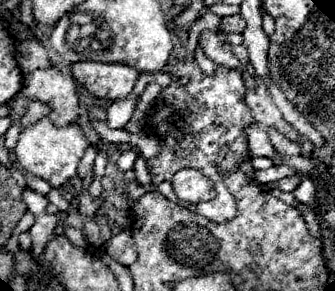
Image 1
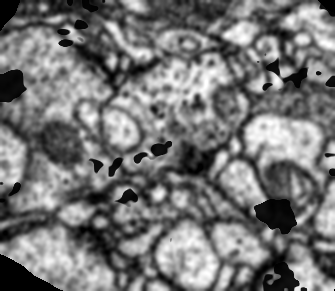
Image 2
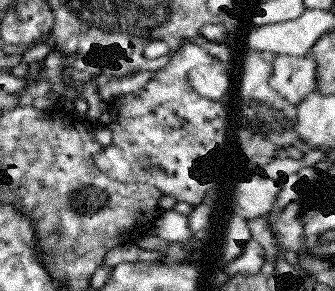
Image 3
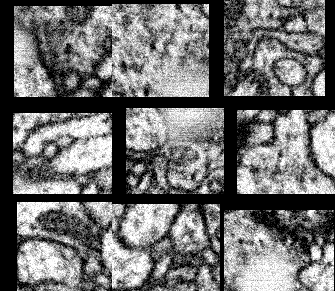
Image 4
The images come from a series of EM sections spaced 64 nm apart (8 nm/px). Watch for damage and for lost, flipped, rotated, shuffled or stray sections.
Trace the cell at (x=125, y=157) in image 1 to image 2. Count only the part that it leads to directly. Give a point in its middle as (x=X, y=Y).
(x=158, y=194)

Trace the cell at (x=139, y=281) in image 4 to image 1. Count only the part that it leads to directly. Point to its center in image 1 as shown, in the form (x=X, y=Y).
(x=44, y=151)

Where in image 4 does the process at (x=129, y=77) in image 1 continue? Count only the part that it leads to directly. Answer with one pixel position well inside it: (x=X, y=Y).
(x=37, y=261)

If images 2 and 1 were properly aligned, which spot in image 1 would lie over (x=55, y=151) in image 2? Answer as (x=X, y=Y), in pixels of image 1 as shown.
(x=193, y=255)

